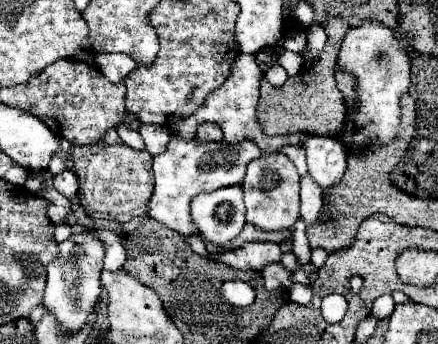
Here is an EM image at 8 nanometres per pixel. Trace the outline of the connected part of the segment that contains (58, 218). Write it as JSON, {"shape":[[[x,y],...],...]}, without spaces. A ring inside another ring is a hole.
{"shape":[[[50,173],[46,175],[46,189],[40,191],[38,195],[52,201],[52,205],[48,207],[48,217],[50,217],[50,221],[52,221],[54,225],[64,225],[68,213],[72,211],[72,205],[70,205],[70,199],[68,199],[68,197],[60,195],[60,193],[52,187],[52,175],[50,175]]]}

